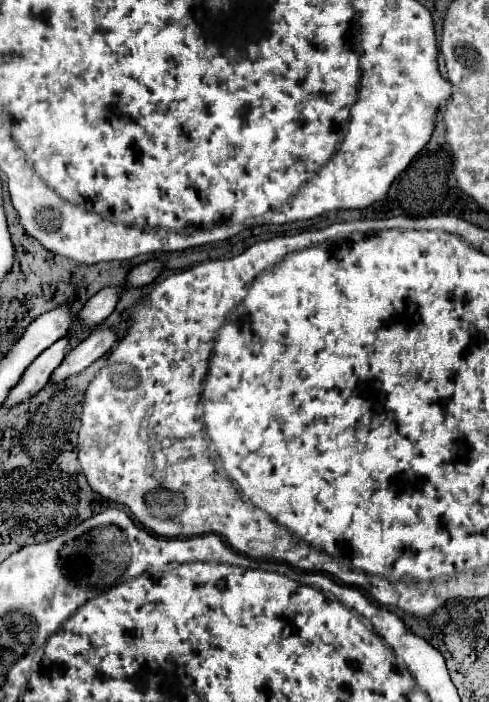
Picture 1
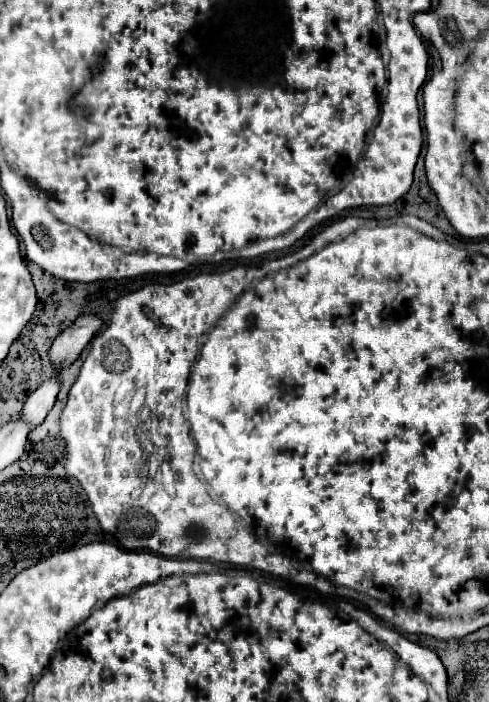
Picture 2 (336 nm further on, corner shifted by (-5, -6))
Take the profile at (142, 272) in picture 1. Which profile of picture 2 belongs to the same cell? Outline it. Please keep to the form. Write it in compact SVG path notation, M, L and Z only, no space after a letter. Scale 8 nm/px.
M81 316L79 320L75 320L73 326L63 330L63 334L55 338L49 350L53 370L61 372L63 368L69 368L79 358L89 340L95 336L95 332L101 328L101 324L103 322L97 316Z

